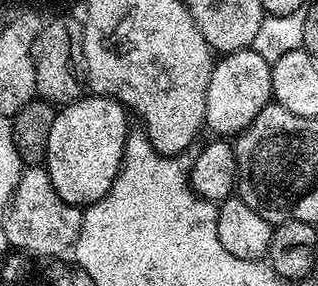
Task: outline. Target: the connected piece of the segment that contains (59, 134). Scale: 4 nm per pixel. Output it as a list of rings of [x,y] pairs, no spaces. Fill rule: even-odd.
[[[93,93],[65,104],[55,114],[52,133],[48,133],[44,166],[52,177],[52,189],[56,189],[66,203],[85,209],[112,189],[112,181],[116,181],[126,151],[126,118],[128,112],[122,104]]]

